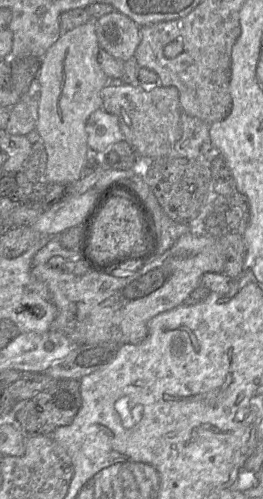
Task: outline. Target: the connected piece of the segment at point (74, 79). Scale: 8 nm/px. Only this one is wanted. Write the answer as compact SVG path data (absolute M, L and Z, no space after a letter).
M91 20L73 30L62 33L42 57L38 74L39 105L35 127L47 153L47 165L41 182L57 183L68 187L86 173L86 165L91 156L86 123L93 112L102 108L102 90L109 82L109 78L98 61L99 49L95 21Z

